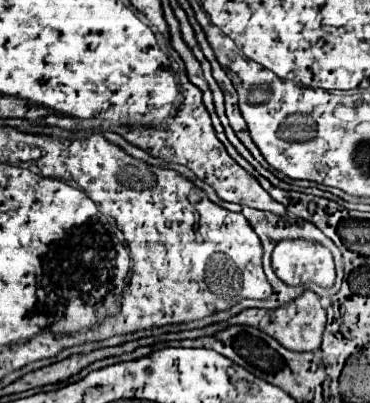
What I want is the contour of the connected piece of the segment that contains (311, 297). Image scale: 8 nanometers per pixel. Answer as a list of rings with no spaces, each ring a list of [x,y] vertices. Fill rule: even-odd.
[[[307,290],[307,292],[303,292],[297,300],[289,302],[287,306],[275,308],[275,310],[261,310],[261,308],[243,310],[237,318],[225,322],[225,326],[215,326],[215,330],[227,328],[229,324],[255,326],[255,328],[259,328],[261,332],[265,332],[265,334],[269,334],[271,338],[275,338],[281,346],[285,346],[285,348],[289,348],[289,350],[309,352],[309,350],[317,350],[317,348],[321,346],[321,334],[323,334],[323,330],[325,330],[327,316],[325,316],[325,310],[323,310],[317,294],[311,292],[311,290]]]

